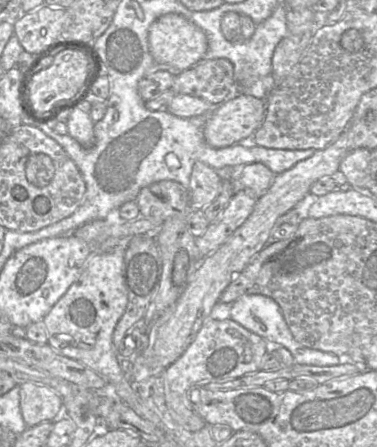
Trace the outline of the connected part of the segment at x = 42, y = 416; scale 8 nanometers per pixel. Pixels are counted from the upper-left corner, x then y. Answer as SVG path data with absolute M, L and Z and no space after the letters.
M33 382L20 385L20 409L27 427L52 421L62 405L62 397L48 386Z

